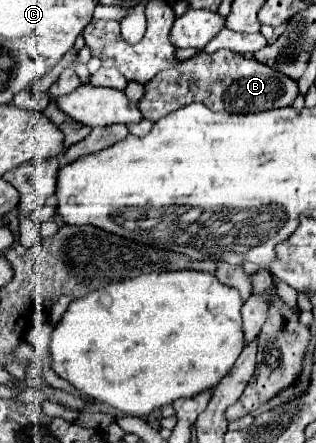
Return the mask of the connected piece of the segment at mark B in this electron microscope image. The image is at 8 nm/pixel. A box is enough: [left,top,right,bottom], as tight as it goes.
[138,49,298,123]

